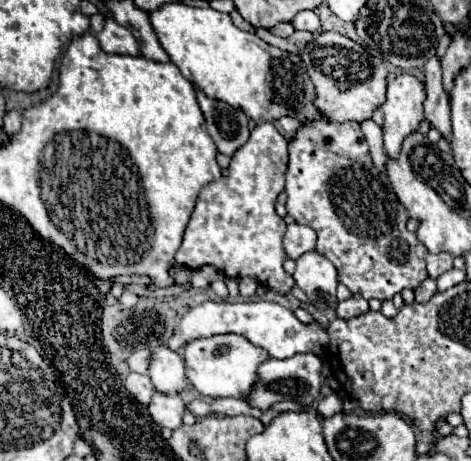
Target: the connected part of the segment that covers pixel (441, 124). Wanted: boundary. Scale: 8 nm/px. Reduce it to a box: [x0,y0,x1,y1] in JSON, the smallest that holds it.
[424,56,452,142]

